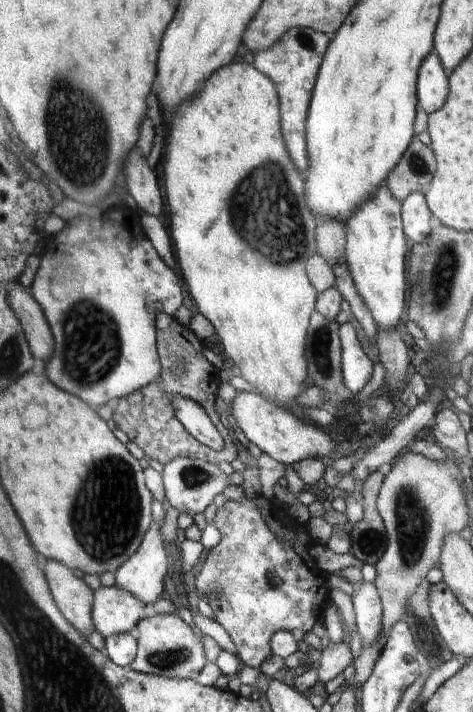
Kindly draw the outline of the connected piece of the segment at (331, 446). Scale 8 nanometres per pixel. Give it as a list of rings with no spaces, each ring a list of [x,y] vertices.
[[[238,392],[232,404],[238,429],[244,434],[244,439],[253,442],[262,453],[268,454],[270,458],[285,466],[293,466],[305,459],[328,457],[337,447],[335,440],[324,428],[300,420],[298,416],[294,416],[284,407],[280,408],[266,396]]]

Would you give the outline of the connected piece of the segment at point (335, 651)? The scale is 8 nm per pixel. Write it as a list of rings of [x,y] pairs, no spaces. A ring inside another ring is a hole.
[[[344,642],[341,644],[330,643],[317,657],[320,661],[320,666],[318,666],[318,690],[342,675],[353,660],[351,648],[346,646]]]

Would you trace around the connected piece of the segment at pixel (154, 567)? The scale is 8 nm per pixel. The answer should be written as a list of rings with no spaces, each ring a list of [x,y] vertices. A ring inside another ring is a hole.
[[[152,524],[144,536],[143,546],[131,556],[126,564],[118,568],[115,585],[128,590],[142,604],[154,604],[162,594],[162,578],[166,574],[166,550],[160,538],[160,524]]]

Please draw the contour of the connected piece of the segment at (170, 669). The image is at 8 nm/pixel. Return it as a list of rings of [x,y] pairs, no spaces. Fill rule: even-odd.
[[[157,613],[153,617],[144,617],[134,633],[137,638],[137,654],[130,666],[136,672],[196,681],[200,670],[206,666],[202,642],[190,630],[190,626],[178,618],[178,614]]]

